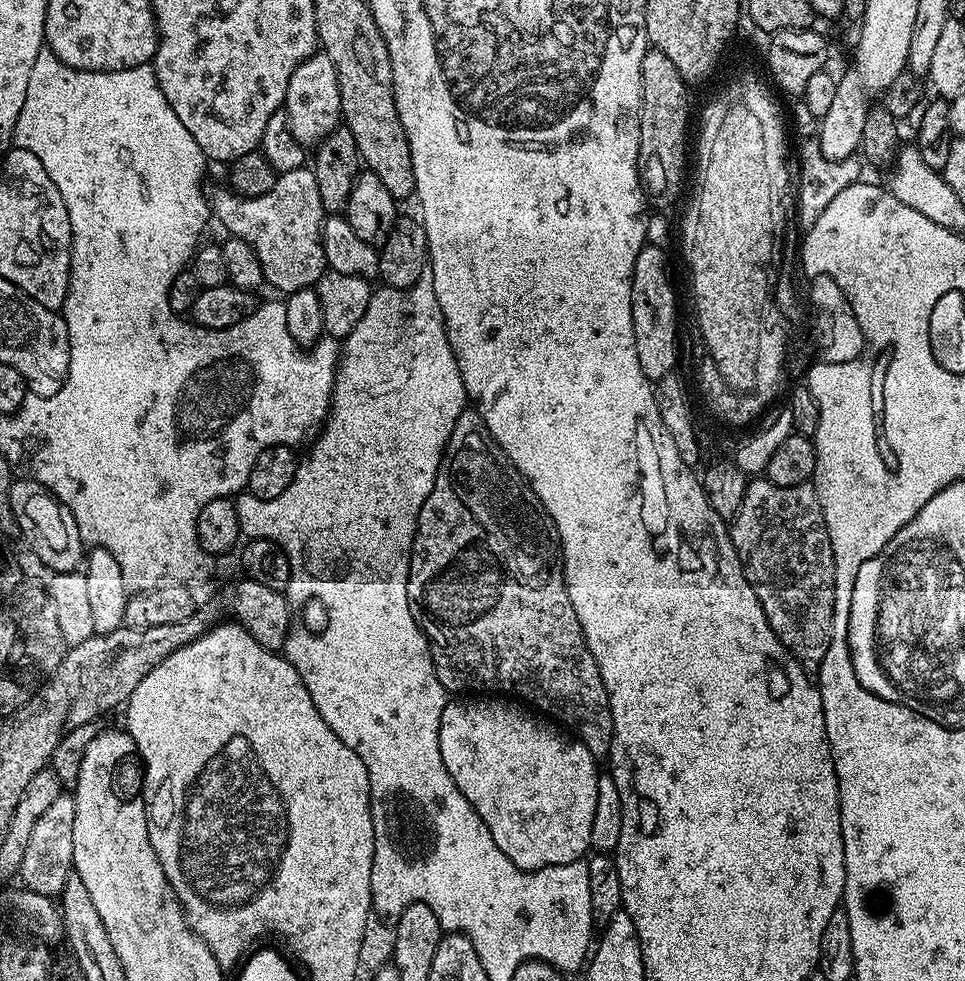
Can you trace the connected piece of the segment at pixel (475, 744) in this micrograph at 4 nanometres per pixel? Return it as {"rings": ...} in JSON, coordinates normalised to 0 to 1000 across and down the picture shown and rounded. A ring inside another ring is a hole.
{"rings":[[[485,707],[480,712],[465,713],[464,719],[458,724],[458,736],[456,737],[454,756],[458,765],[458,777],[462,781],[466,793],[470,793],[475,805],[479,805],[479,809],[485,814],[487,822],[499,834],[499,838],[506,843],[506,848],[512,854],[516,866],[520,866],[520,871],[524,871],[524,875],[528,875],[528,879],[533,879],[535,885],[552,891],[559,890],[561,885],[582,883],[596,877],[605,877],[607,870],[613,864],[611,846],[616,842],[616,822],[620,813],[620,793],[623,790],[620,784],[618,784],[618,779],[620,779],[619,772],[611,769],[611,765],[602,754],[585,748],[575,737],[561,732],[554,725],[548,724],[546,721],[540,720],[530,713],[496,714],[495,710],[489,708],[493,707]]]}

